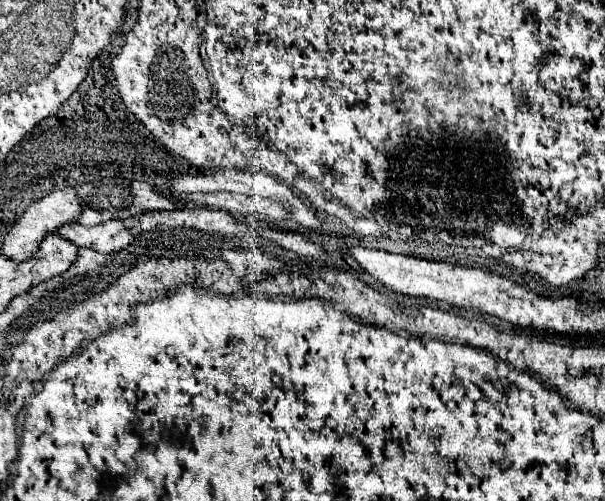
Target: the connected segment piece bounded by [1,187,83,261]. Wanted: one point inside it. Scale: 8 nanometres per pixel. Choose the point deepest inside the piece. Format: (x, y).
(62, 206)

